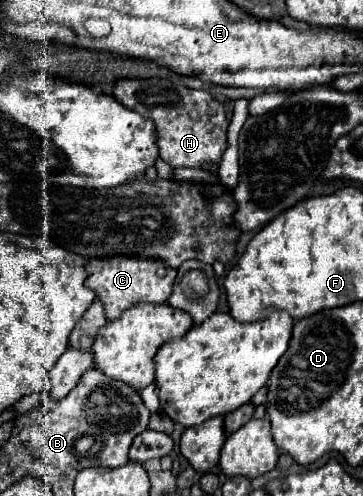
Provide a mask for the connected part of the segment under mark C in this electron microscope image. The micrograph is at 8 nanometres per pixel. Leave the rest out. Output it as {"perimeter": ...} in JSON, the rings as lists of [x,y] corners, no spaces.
{"perimeter":[[[140,256],[92,258],[86,264],[86,272],[88,272],[86,286],[94,290],[96,298],[102,300],[108,320],[116,320],[122,314],[122,310],[130,308],[132,304],[138,304],[138,302],[160,304],[168,300],[172,292],[172,282],[176,278],[176,270],[166,268],[166,272],[160,272],[160,268],[162,268],[160,260],[150,260],[150,258],[140,258]]]}

